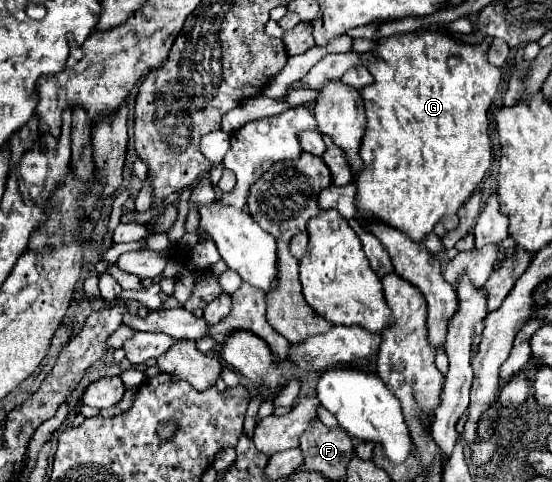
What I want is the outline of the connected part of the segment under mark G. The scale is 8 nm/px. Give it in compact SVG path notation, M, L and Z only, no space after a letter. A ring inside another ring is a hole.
M444 31L404 33L378 41L372 53L378 53L382 61L368 69L376 83L360 91L368 121L358 151L362 169L354 177L358 187L356 219L362 231L372 233L370 225L378 221L422 243L434 225L446 215L456 215L482 183L492 159L486 111L500 85L500 67L486 61L488 45L490 39L480 45L460 45L444 37Z

